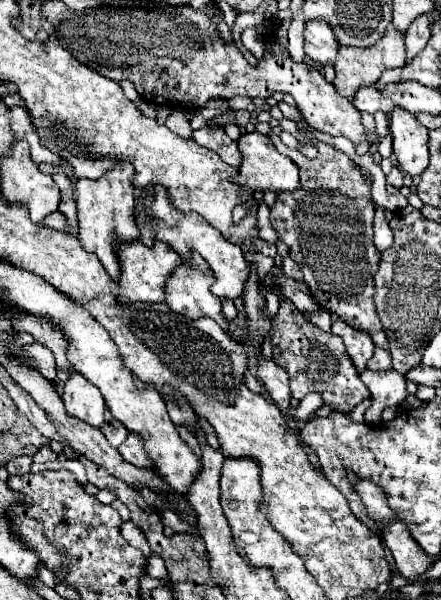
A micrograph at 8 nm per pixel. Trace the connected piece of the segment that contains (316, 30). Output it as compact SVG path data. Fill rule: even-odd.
M308 20L304 30L306 56L320 64L332 64L338 58L340 44L334 36L334 30L324 20Z

